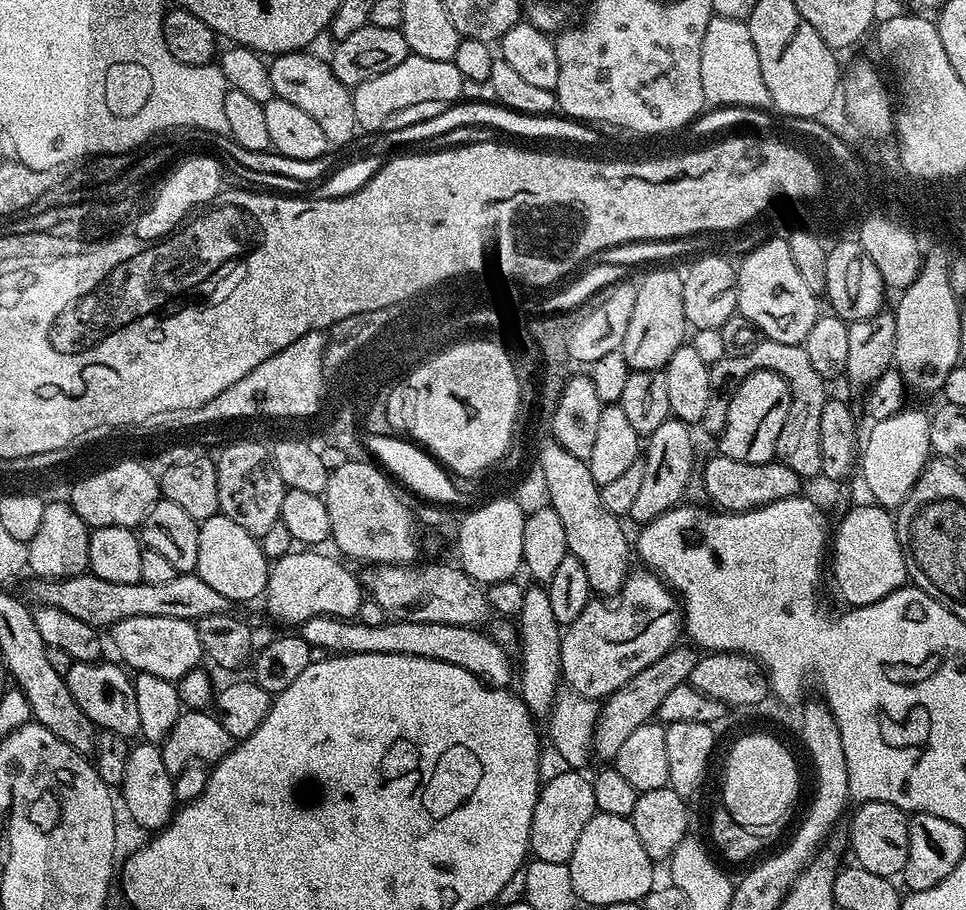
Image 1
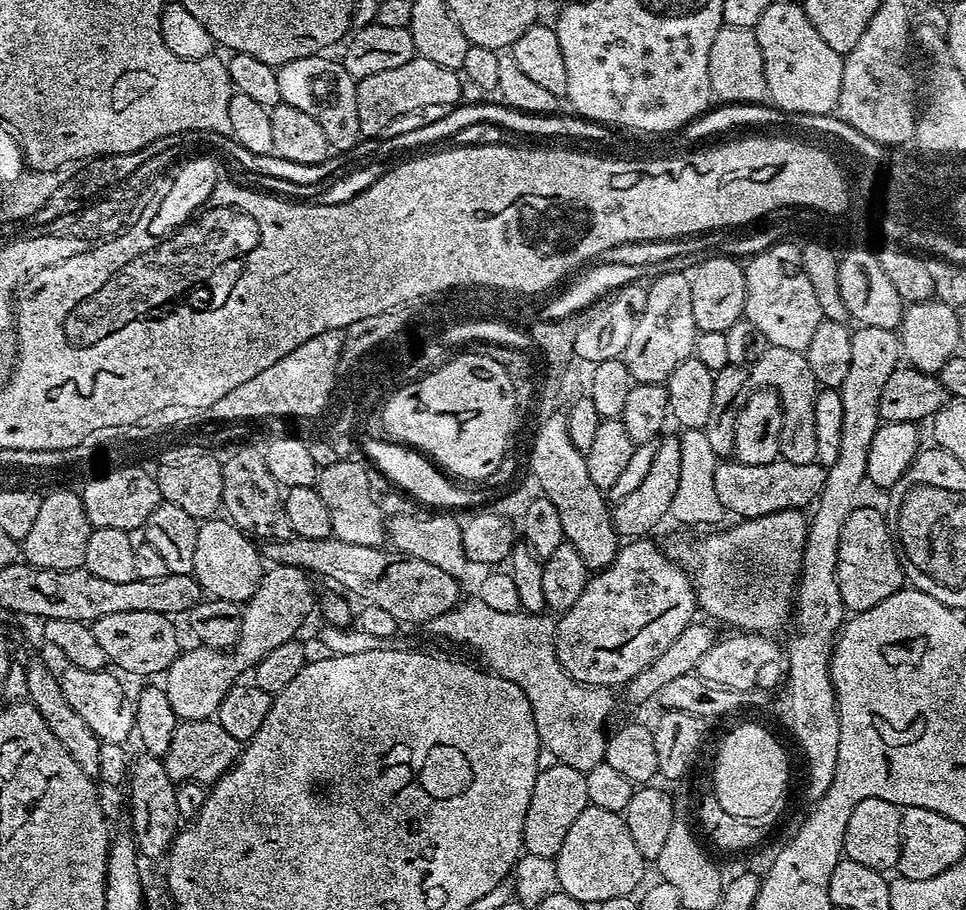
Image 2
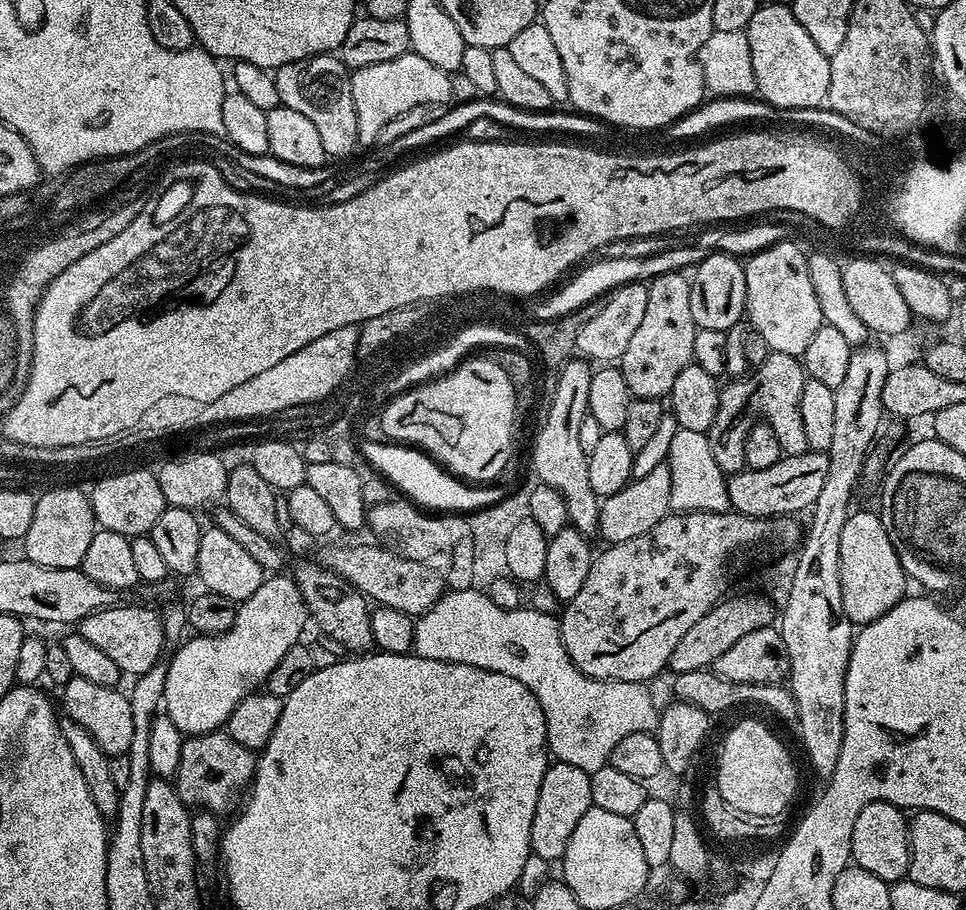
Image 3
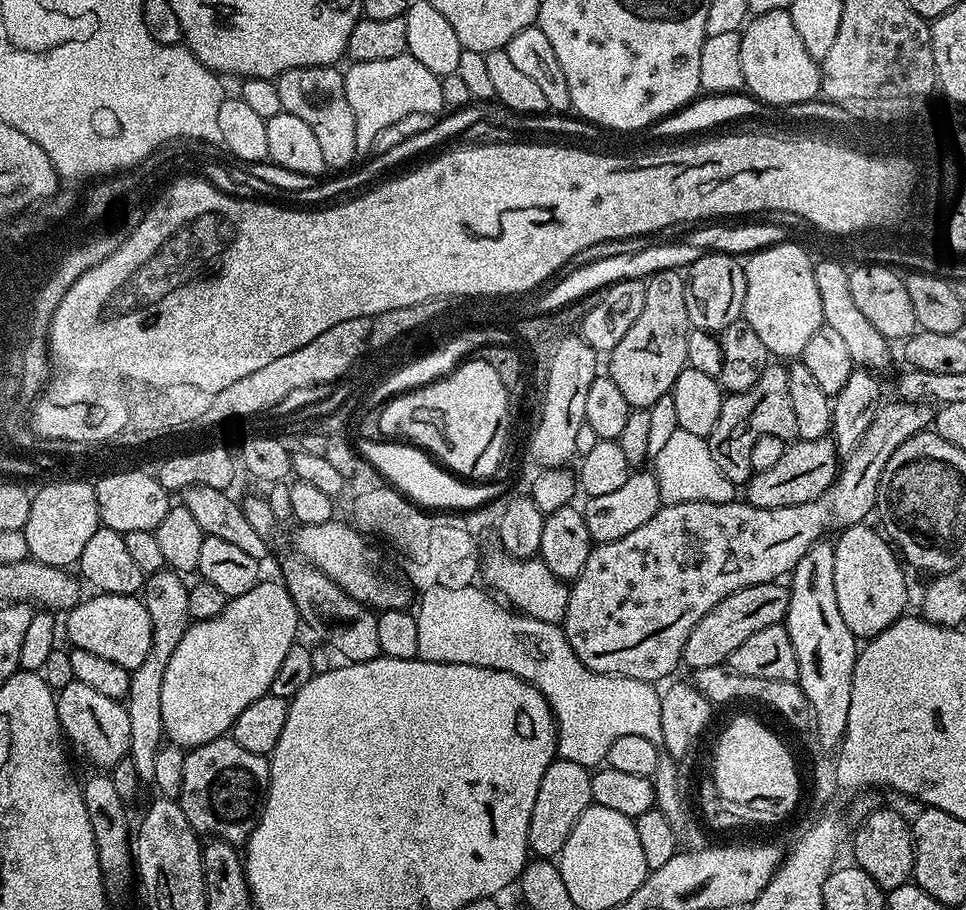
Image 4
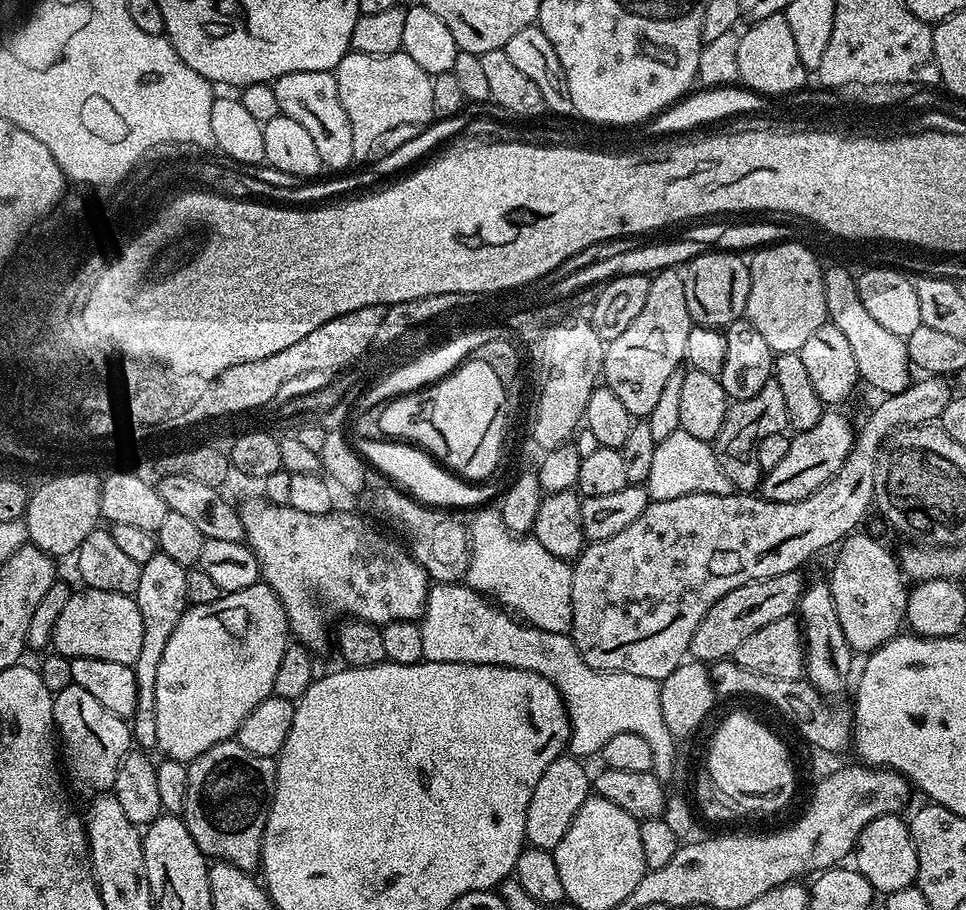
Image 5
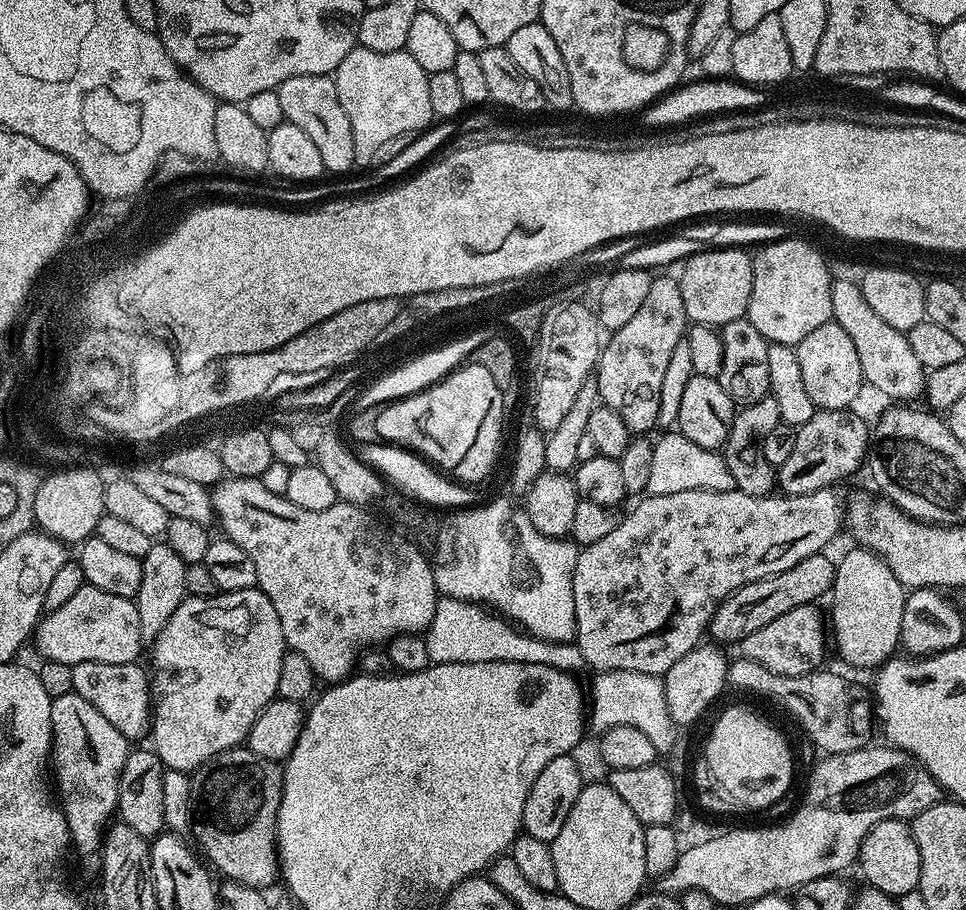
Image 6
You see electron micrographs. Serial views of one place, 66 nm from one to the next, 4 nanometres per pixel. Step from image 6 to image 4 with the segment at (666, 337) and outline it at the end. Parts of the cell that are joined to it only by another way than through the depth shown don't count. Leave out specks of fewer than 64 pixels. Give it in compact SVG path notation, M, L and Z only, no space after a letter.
M674 269L654 273L646 280L646 303L634 326L626 330L622 342L607 357L607 375L622 390L632 410L647 410L658 398L669 395L682 370L686 367L686 338L690 331L686 310L685 277Z

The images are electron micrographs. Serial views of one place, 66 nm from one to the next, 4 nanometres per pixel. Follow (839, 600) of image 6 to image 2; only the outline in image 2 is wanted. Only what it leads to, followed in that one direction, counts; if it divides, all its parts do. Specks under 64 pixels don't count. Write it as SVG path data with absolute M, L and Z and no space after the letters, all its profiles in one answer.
M857 506L852 509L850 518L846 518L846 526L842 526L842 538L838 542L838 590L842 590L845 609L852 614L878 606L901 591L906 580L894 533L885 513L881 512Z

